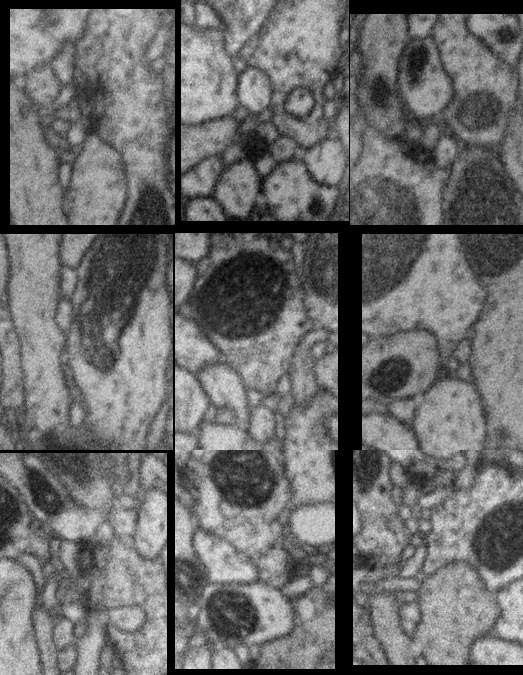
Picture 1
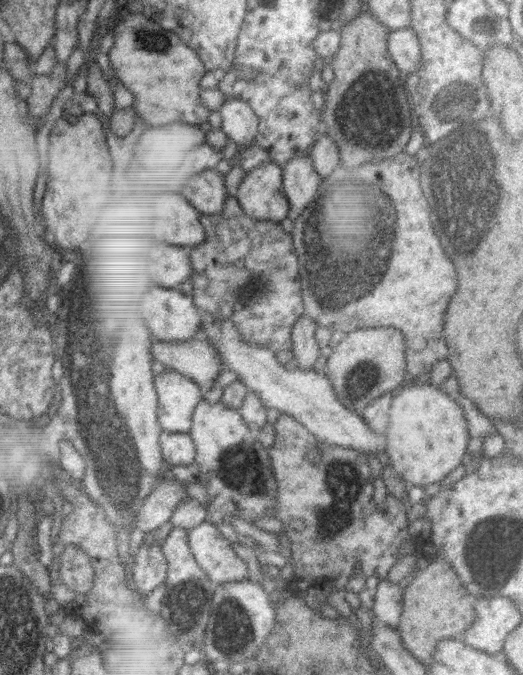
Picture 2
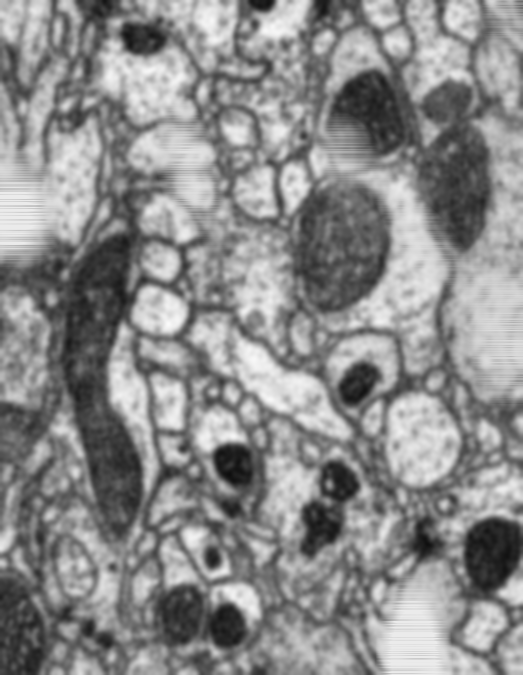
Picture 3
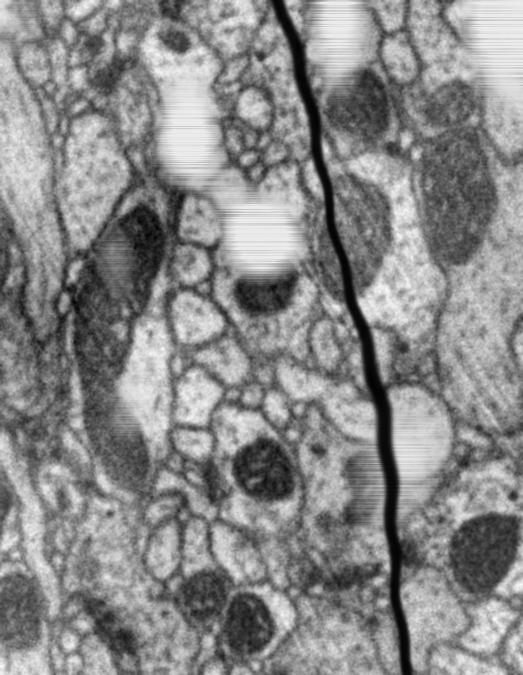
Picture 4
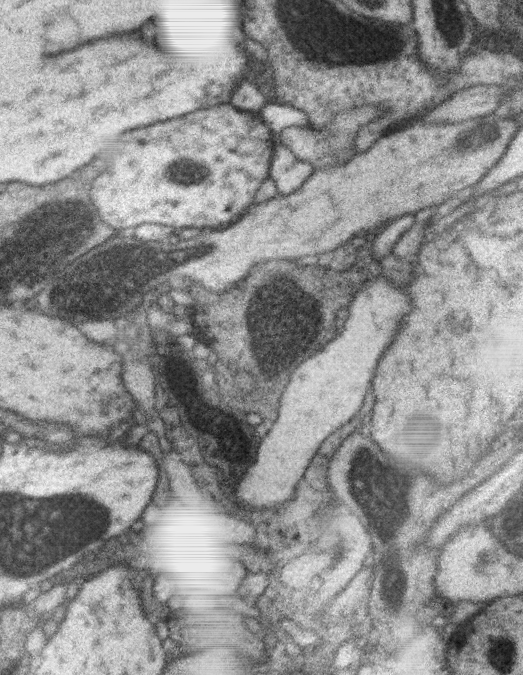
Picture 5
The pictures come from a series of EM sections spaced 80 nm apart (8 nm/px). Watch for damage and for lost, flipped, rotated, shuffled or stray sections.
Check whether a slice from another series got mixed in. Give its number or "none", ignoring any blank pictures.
5

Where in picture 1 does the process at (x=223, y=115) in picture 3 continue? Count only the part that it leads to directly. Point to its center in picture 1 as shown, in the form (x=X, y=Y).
(x=253, y=91)

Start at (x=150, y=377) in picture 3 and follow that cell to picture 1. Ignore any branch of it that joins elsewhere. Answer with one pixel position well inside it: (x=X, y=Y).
(x=184, y=404)

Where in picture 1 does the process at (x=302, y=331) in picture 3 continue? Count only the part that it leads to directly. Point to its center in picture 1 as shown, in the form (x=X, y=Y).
(x=303, y=387)

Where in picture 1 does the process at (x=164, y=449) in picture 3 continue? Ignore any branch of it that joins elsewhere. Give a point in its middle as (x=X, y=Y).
(x=179, y=449)

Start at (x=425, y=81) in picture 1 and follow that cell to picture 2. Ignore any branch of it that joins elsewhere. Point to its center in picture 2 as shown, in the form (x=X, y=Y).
(x=404, y=46)

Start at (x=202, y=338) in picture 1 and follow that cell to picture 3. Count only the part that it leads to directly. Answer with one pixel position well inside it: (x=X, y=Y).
(x=159, y=312)

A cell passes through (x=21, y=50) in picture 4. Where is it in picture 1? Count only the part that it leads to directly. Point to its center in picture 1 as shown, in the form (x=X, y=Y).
(x=40, y=84)

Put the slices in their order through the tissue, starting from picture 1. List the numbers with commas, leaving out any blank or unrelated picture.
1, 4, 2, 3

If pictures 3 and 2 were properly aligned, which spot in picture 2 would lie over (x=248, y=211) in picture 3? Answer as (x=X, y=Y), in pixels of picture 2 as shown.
(x=248, y=211)

